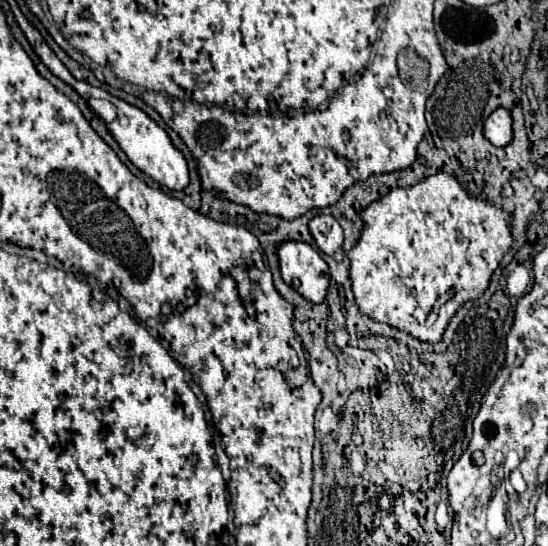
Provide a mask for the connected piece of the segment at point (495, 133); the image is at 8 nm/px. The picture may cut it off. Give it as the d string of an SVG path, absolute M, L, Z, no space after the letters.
M498 108L488 116L484 122L484 138L498 148L504 148L512 140L512 116L506 108Z

